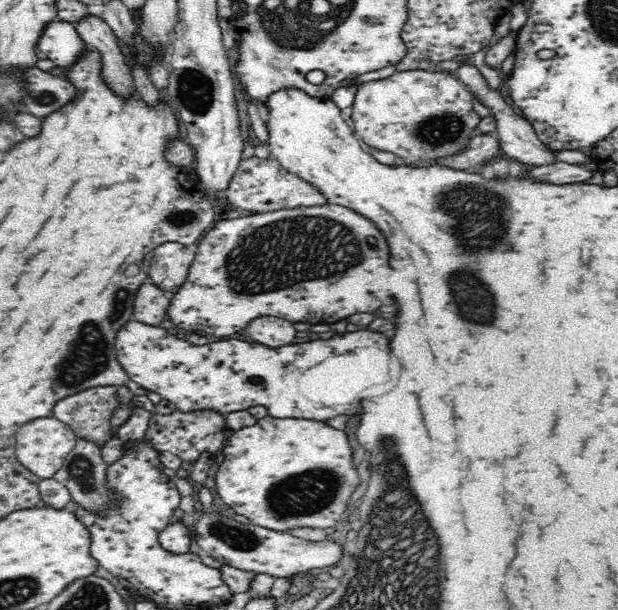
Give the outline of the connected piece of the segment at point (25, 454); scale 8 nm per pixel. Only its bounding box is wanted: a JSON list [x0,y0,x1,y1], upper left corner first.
[16,418,76,479]

